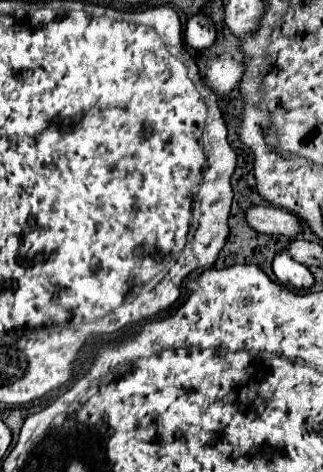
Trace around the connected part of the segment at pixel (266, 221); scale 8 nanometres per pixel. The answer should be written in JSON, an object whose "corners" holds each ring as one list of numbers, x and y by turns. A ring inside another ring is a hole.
{"corners":[[255,206,247,210,247,222,251,228,263,234,283,234,287,238,297,238,303,232,301,220,295,214,273,206]]}

